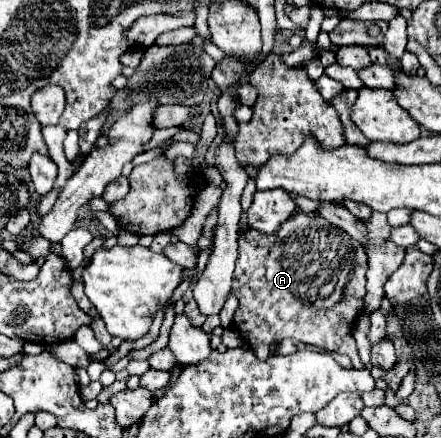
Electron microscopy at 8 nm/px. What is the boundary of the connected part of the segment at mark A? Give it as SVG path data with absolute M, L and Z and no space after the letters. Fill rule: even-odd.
M295 215L283 223L275 235L263 235L249 229L239 237L239 259L231 289L239 299L239 307L233 315L233 327L255 349L259 359L269 357L271 343L291 337L325 351L349 355L353 367L363 369L351 335L351 323L355 323L363 311L365 273L367 255L361 243L319 215ZM331 249L335 249L335 257L327 257ZM343 263L347 263L347 269ZM323 265L329 295L323 295Z

